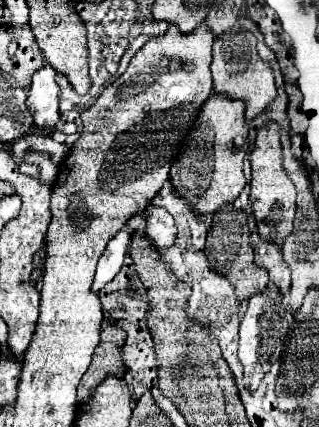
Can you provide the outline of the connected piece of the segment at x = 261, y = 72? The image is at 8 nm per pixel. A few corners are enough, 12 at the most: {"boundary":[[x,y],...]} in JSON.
{"boundary":[[231,28],[213,44],[213,88],[253,120],[277,96],[273,68],[247,58],[257,38]]}

